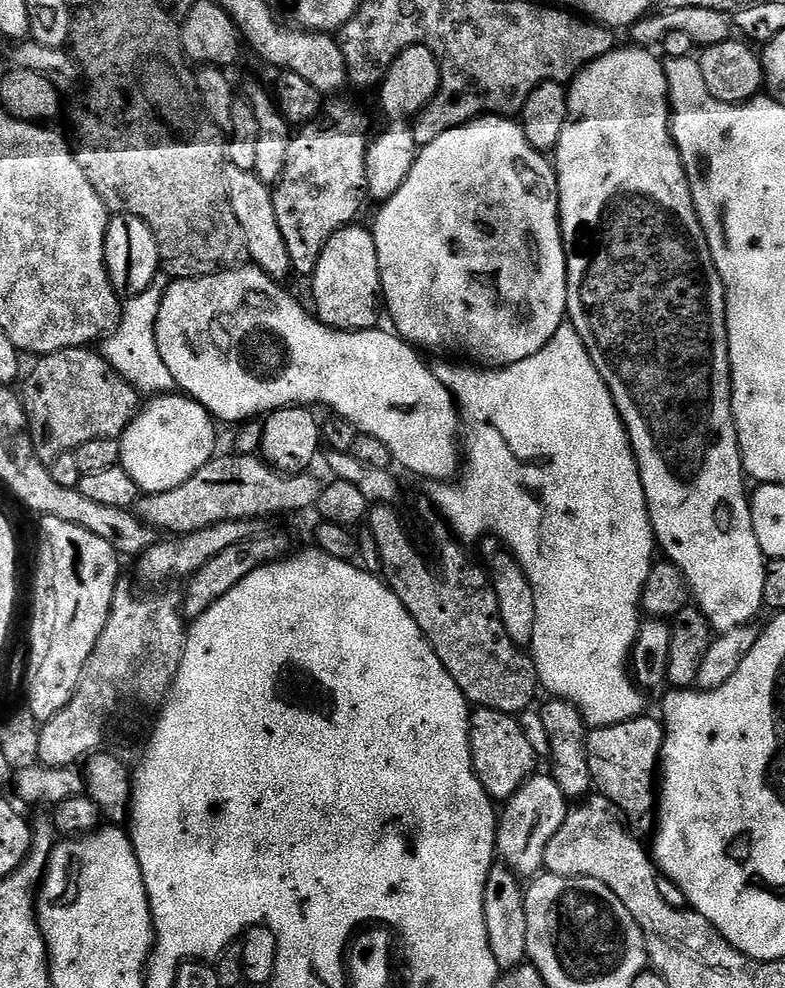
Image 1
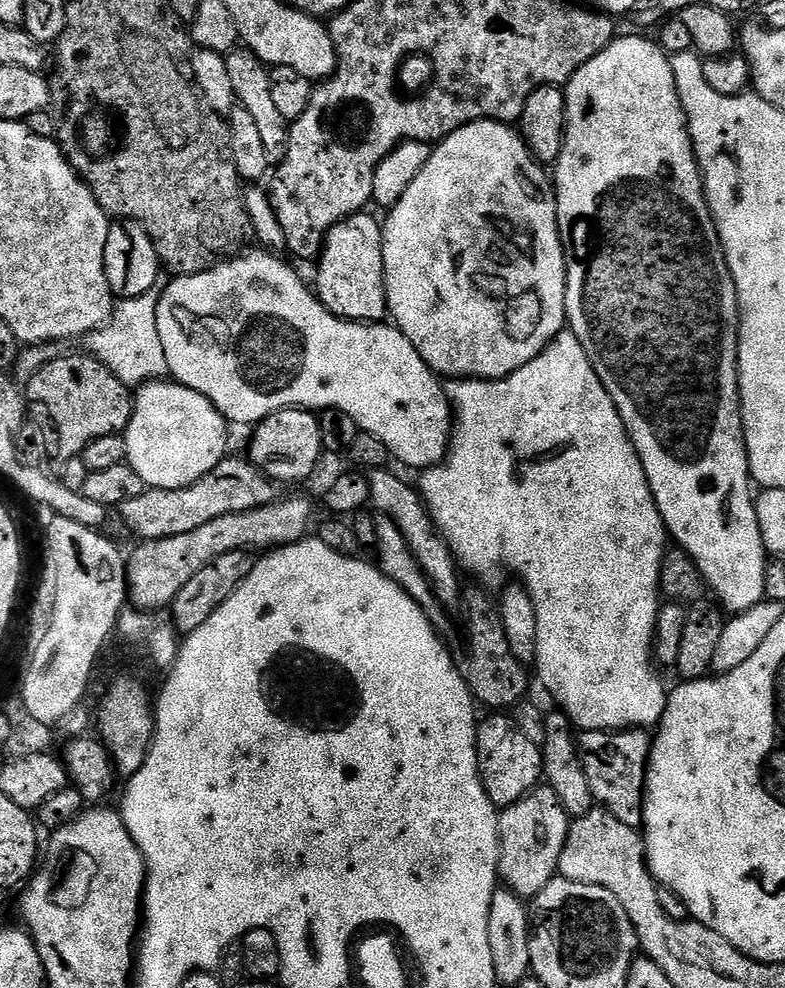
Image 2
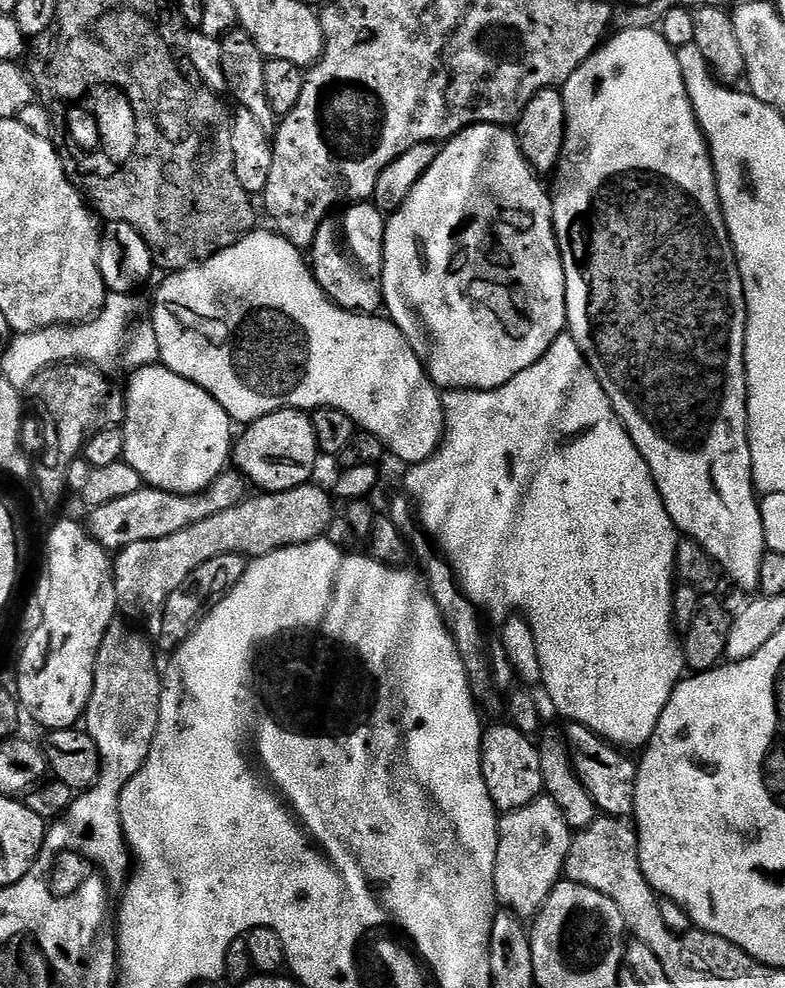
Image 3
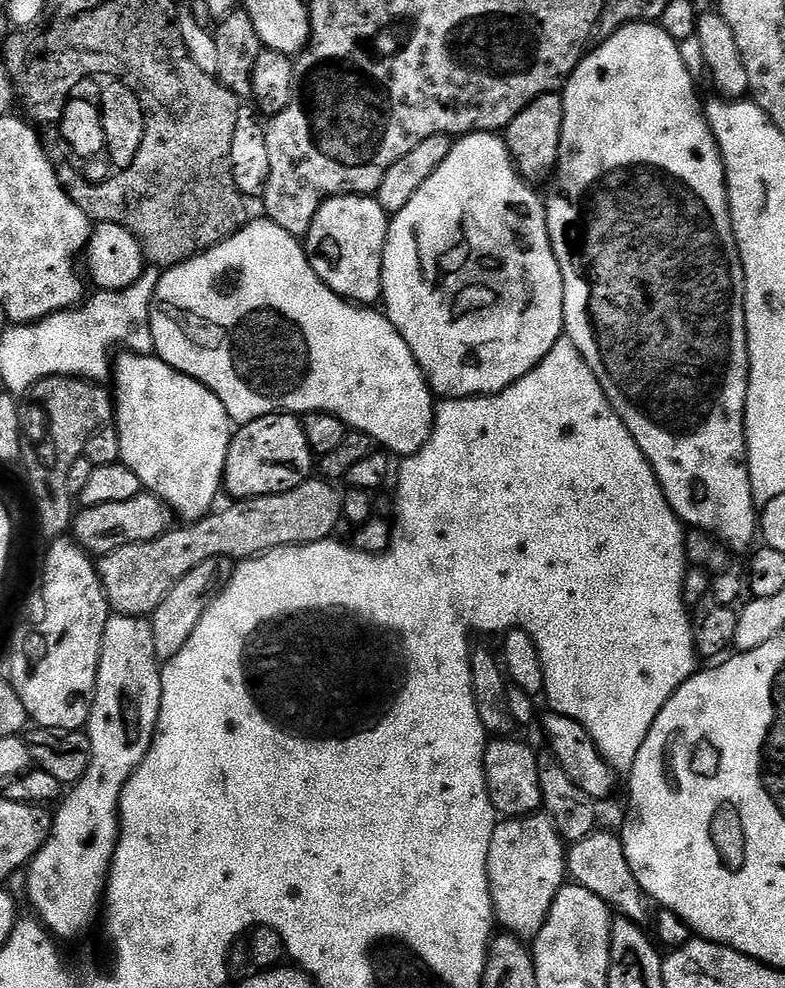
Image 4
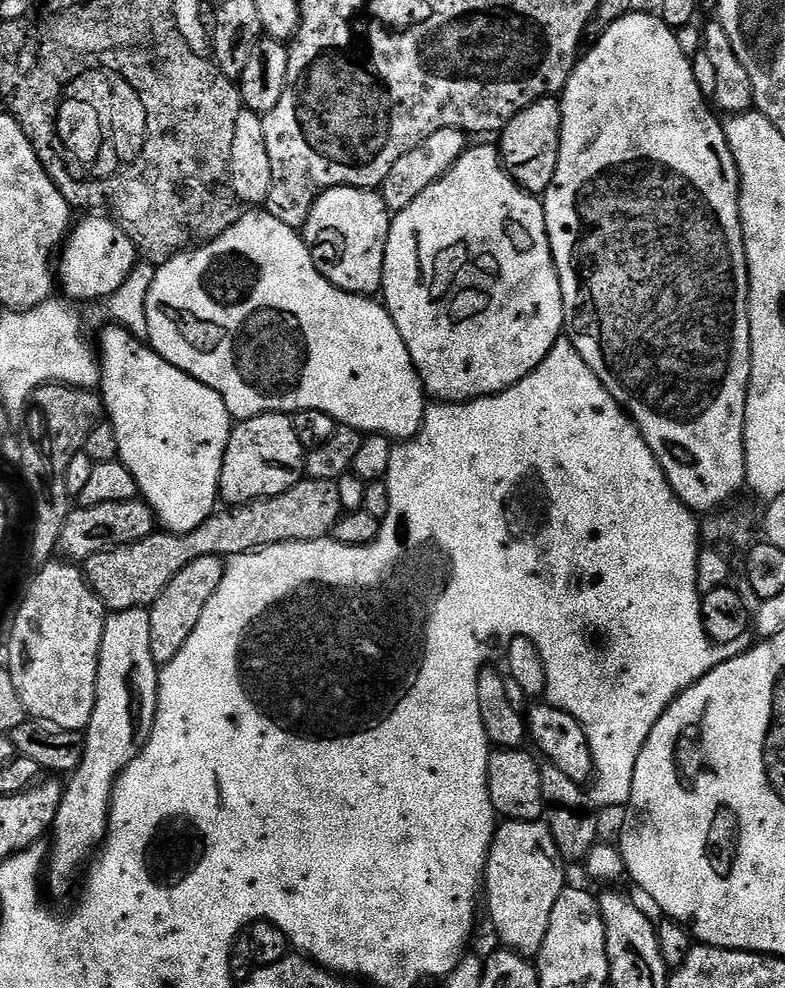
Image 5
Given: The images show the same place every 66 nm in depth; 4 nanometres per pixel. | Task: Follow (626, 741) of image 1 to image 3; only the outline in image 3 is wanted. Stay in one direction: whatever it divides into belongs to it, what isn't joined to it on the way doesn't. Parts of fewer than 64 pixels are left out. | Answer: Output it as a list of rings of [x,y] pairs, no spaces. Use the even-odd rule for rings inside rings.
[[[569,723],[563,729],[562,735],[572,755],[572,764],[576,768],[578,778],[586,790],[590,790],[590,798],[594,798],[597,809],[608,818],[628,818],[634,810],[634,794],[636,793],[635,759],[631,760],[627,751],[617,745],[603,740],[596,732],[590,731],[581,724]]]

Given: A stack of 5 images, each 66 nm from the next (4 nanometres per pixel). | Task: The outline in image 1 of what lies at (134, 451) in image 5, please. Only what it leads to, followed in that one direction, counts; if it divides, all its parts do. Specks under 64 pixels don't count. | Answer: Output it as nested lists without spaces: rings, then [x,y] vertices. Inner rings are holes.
[[[165,394],[149,399],[137,412],[124,435],[119,437],[119,467],[124,468],[126,474],[130,474],[130,478],[134,478],[134,482],[138,482],[141,493],[155,494],[174,490],[174,486],[182,486],[182,482],[191,480],[207,465],[209,460],[213,459],[214,453],[217,451],[217,449],[215,450],[215,426],[217,427],[210,413],[190,396]]]

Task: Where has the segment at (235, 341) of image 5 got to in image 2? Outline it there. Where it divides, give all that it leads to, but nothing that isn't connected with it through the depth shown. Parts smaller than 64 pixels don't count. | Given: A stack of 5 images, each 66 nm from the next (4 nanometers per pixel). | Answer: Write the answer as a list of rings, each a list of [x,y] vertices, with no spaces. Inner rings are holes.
[[[257,250],[258,252],[248,252],[245,251],[243,254],[237,255],[235,258],[229,259],[227,262],[221,262],[215,264],[213,268],[208,268],[204,272],[199,272],[193,276],[177,276],[175,278],[169,279],[168,285],[163,285],[160,302],[156,305],[156,317],[158,318],[158,338],[162,342],[162,350],[166,354],[166,362],[168,363],[168,370],[171,379],[175,383],[186,386],[190,390],[194,390],[198,394],[202,394],[208,401],[214,405],[216,409],[224,415],[225,420],[231,422],[233,425],[236,424],[249,424],[249,426],[255,426],[260,423],[260,421],[265,420],[270,414],[275,412],[281,412],[284,408],[302,408],[305,410],[323,410],[326,408],[337,408],[342,410],[346,414],[350,414],[350,418],[354,418],[354,422],[360,427],[361,432],[369,432],[374,438],[378,438],[378,442],[382,442],[382,446],[386,446],[389,457],[393,461],[401,460],[408,468],[416,468],[415,470],[423,470],[426,468],[435,468],[437,464],[443,461],[444,457],[448,455],[448,441],[452,439],[452,406],[448,399],[448,395],[444,393],[443,383],[438,379],[435,372],[431,368],[426,366],[426,362],[422,362],[422,358],[418,354],[418,350],[414,350],[414,346],[410,346],[410,342],[405,336],[400,332],[400,329],[393,326],[388,322],[377,322],[375,324],[355,324],[352,320],[343,320],[338,318],[334,314],[330,314],[326,310],[326,306],[321,302],[320,297],[316,295],[315,291],[311,287],[308,288],[306,285],[300,281],[300,276],[287,264],[284,260],[279,260],[280,256],[273,254],[271,251],[267,250]],[[248,252],[248,253],[247,253]],[[245,255],[245,256],[244,256]],[[276,288],[288,288],[288,292],[280,293]],[[236,423],[236,424],[235,424]]]

